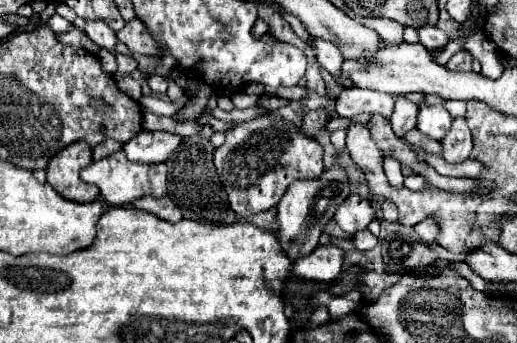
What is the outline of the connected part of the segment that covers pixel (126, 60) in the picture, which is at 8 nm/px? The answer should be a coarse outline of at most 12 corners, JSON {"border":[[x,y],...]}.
{"border":[[116,52],[118,72],[132,74],[138,62],[132,54]]}

